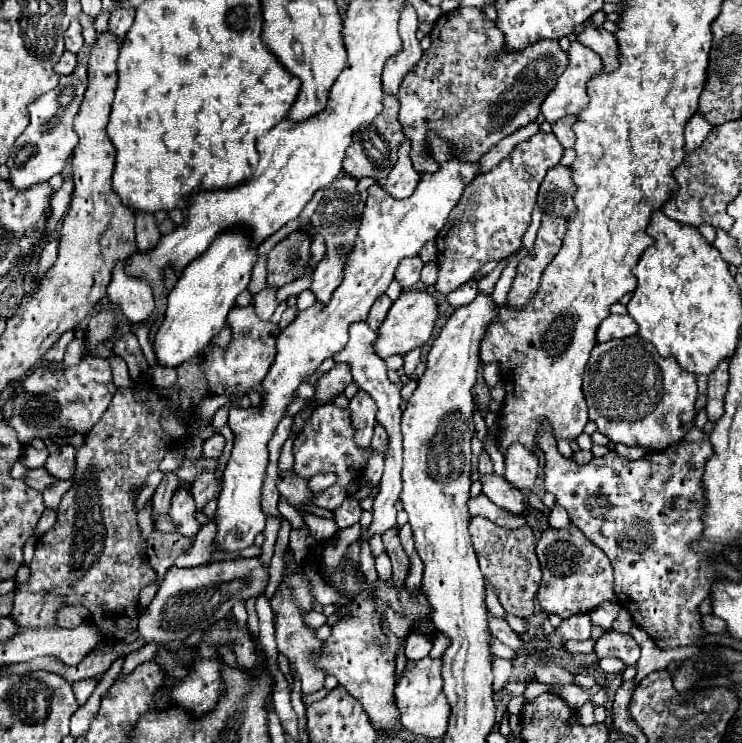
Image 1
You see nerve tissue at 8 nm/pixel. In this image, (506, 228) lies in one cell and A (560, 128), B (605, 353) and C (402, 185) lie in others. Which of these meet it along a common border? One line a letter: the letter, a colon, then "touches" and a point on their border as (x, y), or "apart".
A: touches (558, 140)
B: apart
C: apart

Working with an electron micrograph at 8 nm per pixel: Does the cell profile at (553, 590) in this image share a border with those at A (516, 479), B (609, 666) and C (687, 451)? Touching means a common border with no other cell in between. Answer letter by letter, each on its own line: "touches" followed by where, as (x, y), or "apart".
A: apart
B: apart
C: touches (605, 556)

